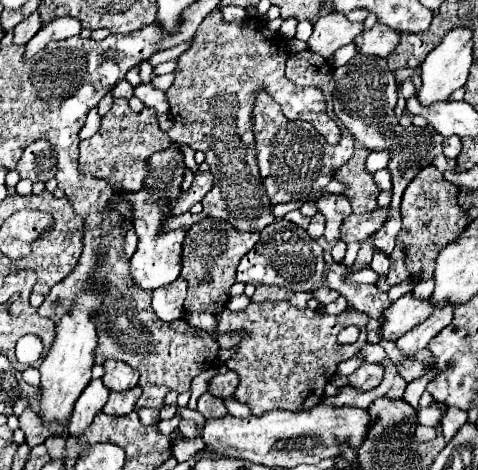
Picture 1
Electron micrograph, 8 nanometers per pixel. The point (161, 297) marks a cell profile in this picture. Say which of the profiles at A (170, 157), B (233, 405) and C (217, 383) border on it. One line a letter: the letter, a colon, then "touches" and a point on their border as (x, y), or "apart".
A: touches (165, 285)
B: apart
C: apart

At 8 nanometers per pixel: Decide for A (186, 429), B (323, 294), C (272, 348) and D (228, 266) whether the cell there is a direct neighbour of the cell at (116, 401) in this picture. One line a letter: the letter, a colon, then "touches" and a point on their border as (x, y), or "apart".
A: apart
B: apart
C: apart
D: apart

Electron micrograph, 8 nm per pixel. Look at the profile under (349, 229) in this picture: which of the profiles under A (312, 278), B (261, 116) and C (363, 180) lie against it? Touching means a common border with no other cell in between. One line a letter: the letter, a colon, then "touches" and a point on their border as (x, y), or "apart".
A: apart
B: touches (341, 224)
C: touches (364, 213)

